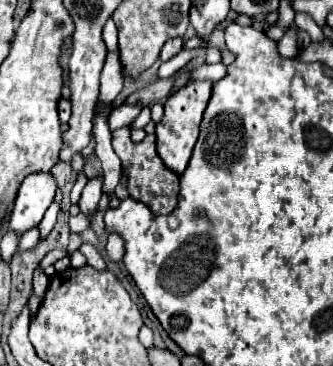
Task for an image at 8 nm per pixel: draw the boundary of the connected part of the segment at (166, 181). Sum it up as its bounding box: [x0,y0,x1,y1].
[113,126,179,214]

